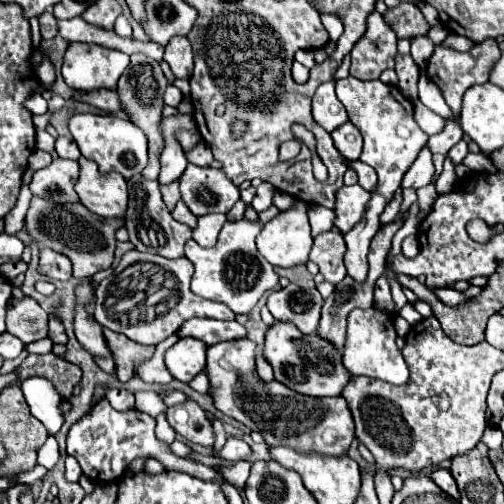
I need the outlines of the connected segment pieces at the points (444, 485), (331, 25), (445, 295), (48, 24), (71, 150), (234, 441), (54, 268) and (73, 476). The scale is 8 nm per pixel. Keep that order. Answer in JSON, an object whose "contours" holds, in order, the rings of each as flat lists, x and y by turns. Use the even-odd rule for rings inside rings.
{"contours":[[[436,469,430,477,432,477,432,481,434,481,442,491,446,491,450,497,454,497,454,499,460,497,458,485,456,485,456,481,454,481,454,477,452,477,452,473,450,473,448,469]],[[322,15,322,25,326,27,326,31,330,33,330,39,332,41,338,41,338,37,342,35,344,31,344,25,340,21,338,15]],[[438,289,438,299,440,301,444,301,446,305,458,305,458,303,462,303,462,301,466,301,468,297,462,293,462,291,456,291,456,289]],[[42,13,40,17,40,31,42,31,42,39,52,39,58,33,58,23,56,17,52,13]],[[58,137,56,139,56,153,62,159,78,159,80,157,80,149,76,147,76,143,68,137]],[[228,437,226,445,224,445,222,453,220,453,222,459,226,459,226,461,234,461,234,463,236,463,236,461,244,461,244,459,248,459,250,455,252,455,250,445,248,445,246,441,238,439,238,437]],[[40,249,38,271,52,279,68,281,72,277,72,263,64,253,54,253,54,249]],[[67,455,65,459,65,478,70,482,78,482,82,470,79,463,72,456]]]}

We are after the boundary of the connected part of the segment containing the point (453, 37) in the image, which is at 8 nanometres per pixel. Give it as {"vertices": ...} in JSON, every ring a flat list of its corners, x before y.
{"vertices":[[452,33,447,36,442,45,446,45,446,47,452,47,453,49,456,49,456,51,466,52,474,46,474,42,467,37]]}

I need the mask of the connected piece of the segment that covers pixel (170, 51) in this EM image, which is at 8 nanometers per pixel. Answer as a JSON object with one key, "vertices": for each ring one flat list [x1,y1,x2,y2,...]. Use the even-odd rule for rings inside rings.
{"vertices":[[172,37,166,45,164,51,164,61,170,65,174,77,178,79,188,79,194,63,192,63,192,45,188,43,186,37]]}

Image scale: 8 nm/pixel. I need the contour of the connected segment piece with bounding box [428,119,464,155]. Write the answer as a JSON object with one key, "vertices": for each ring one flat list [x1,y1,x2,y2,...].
{"vertices":[[446,119,444,129,428,139,428,147,430,147,432,153,442,153,442,155,446,155,446,153,462,139,462,135,464,135,464,133,462,133,462,127,458,125,458,121,454,121,454,119,448,121,448,119]]}

